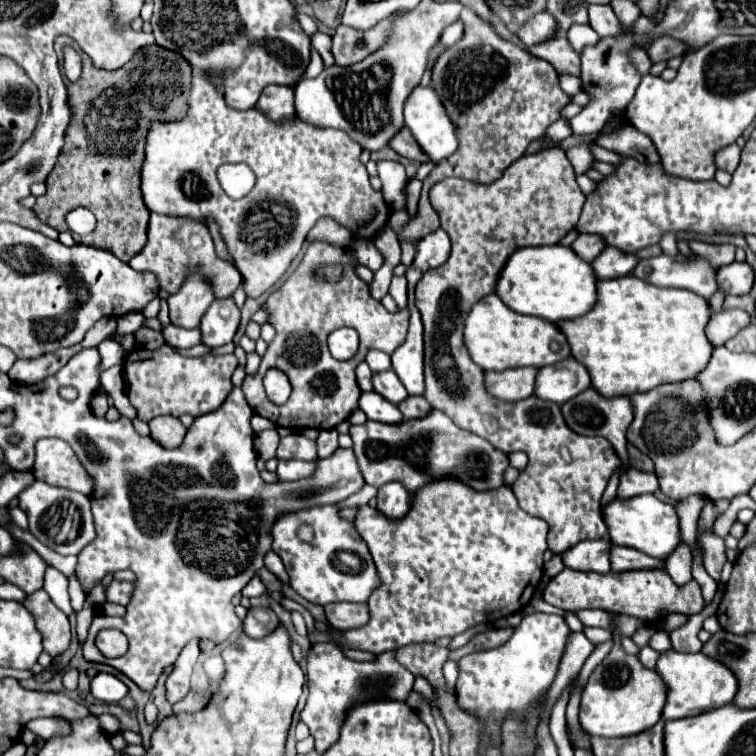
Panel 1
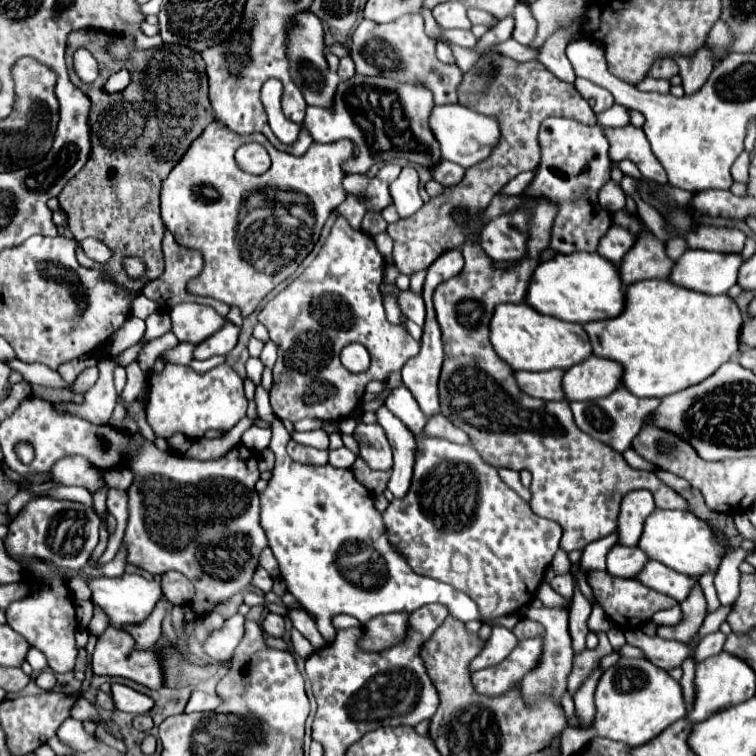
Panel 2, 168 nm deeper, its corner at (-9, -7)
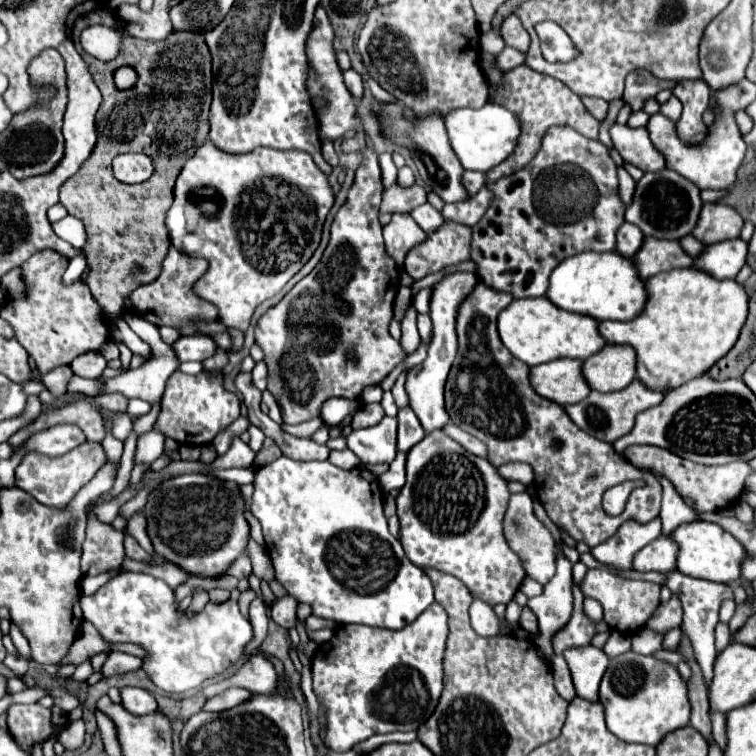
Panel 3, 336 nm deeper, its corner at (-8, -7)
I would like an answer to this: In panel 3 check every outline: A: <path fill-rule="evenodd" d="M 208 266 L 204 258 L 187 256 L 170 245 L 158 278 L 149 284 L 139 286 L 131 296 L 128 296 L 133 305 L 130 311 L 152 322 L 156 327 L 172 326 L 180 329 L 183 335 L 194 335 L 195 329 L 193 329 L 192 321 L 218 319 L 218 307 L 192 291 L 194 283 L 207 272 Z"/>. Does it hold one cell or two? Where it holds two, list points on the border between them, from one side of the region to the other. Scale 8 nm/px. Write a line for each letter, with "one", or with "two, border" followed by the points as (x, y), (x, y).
A: one

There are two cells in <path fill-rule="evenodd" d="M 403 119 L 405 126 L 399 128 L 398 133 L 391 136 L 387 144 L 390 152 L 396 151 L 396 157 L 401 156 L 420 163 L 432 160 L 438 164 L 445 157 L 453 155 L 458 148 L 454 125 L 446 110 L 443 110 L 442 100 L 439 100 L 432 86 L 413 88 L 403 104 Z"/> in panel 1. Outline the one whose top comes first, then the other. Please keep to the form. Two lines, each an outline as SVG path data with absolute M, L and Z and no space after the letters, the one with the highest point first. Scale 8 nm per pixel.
M432 86L413 88L403 104L403 119L405 127L409 129L415 142L418 142L423 154L433 163L438 164L445 157L450 157L458 148L454 125L446 110L443 110L442 100L439 100Z
M405 126L399 128L396 135L391 136L387 146L390 152L393 153L393 150L396 151L394 154L396 157L401 156L420 163L429 162L429 158L423 154L422 148L419 147L418 142L415 142L409 129Z

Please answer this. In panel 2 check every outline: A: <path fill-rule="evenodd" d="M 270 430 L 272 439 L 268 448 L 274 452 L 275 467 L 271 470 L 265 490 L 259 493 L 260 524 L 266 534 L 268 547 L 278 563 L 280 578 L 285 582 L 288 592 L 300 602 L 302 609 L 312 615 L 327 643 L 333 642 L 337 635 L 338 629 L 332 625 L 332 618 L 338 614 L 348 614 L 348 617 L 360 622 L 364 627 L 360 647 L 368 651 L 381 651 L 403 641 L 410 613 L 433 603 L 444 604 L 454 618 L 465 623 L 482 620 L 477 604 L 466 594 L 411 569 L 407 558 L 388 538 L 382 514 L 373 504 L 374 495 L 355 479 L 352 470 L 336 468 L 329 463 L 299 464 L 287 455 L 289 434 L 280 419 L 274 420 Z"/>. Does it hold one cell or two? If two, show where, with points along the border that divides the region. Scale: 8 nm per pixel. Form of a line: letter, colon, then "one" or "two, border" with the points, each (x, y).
A: two, border (409, 613), (386, 613), (376, 616), (363, 626)

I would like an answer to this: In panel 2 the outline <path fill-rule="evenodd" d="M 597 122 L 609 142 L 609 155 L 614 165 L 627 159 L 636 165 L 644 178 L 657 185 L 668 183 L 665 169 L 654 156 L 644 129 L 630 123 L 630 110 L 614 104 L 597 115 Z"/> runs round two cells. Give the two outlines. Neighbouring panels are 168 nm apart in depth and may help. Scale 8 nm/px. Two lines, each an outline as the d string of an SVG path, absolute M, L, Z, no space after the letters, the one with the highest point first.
M614 104L612 108L597 115L597 122L601 127L627 126L630 123L630 110L619 104Z
M629 123L621 127L602 127L602 131L609 142L609 155L614 165L627 159L636 165L644 178L657 185L668 183L665 169L654 156L643 128Z

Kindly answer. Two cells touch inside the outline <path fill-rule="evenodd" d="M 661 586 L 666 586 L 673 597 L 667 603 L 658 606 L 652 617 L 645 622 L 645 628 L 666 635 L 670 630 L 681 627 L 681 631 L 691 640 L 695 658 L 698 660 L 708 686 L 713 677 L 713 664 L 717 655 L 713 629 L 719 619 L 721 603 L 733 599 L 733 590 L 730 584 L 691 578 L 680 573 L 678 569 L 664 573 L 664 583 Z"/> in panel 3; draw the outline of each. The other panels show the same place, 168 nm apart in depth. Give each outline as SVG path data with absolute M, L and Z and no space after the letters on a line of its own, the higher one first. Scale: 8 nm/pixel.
M678 569L671 570L669 573L664 573L664 583L661 586L666 586L666 588L672 592L672 596L675 596L680 600L683 610L681 631L691 640L695 658L698 660L698 665L702 669L708 686L713 677L713 664L717 655L713 629L719 619L719 608L721 603L733 599L733 590L731 589L730 584L691 578L690 576L685 576L680 573Z
M673 596L667 603L658 606L652 617L645 622L645 628L666 635L674 628L681 627L683 610L680 600Z

